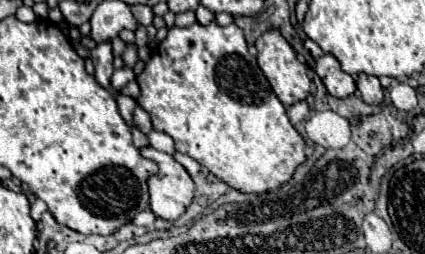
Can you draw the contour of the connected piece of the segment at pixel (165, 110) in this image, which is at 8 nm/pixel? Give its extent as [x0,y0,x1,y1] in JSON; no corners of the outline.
[138,23,306,193]

